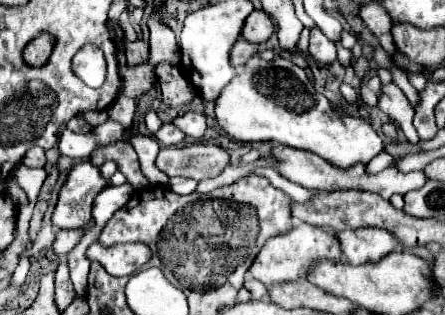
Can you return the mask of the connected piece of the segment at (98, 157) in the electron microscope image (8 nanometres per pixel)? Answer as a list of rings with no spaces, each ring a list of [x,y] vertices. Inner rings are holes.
[[[117,141],[115,145],[99,147],[99,149],[95,149],[91,153],[89,159],[97,167],[103,165],[105,161],[117,161],[119,163],[119,171],[125,175],[127,182],[131,184],[135,191],[151,186],[141,172],[139,161],[137,161],[137,153],[135,153],[133,145],[127,143],[127,141]]]

